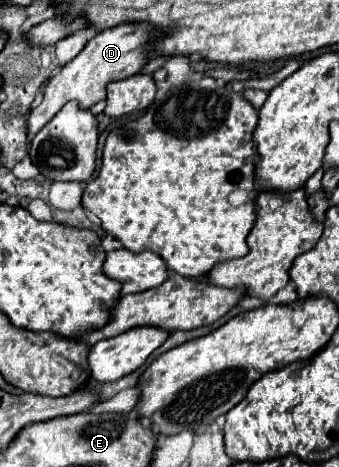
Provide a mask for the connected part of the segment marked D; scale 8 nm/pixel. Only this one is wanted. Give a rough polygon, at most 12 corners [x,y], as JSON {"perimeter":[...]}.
{"perimeter":[[152,26],[96,34],[44,88],[28,114],[34,138],[66,102],[82,110],[108,82],[138,74]]}

